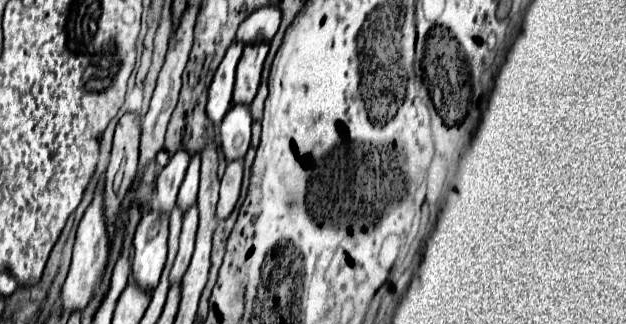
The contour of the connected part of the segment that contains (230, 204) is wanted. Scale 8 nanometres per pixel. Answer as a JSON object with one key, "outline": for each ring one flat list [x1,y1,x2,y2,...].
{"outline":[[242,160,228,162,226,172,222,176,222,186,220,186,220,200,218,200,218,210,216,210,218,220,226,220,236,206,236,202,240,198,242,172,244,172,244,162]]}

